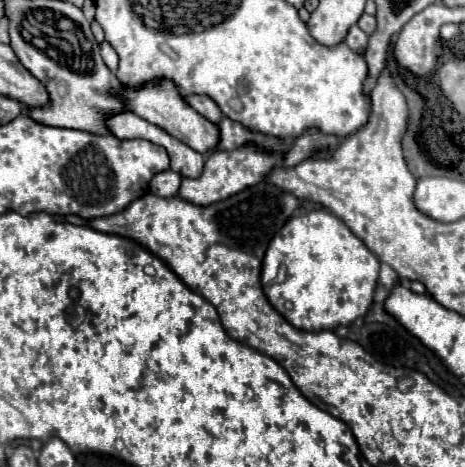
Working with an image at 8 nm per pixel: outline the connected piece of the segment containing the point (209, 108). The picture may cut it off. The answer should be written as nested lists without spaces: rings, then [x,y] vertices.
[[[187,96],[187,100],[191,100],[191,106],[201,114],[207,116],[207,120],[219,124],[223,120],[223,114],[219,110],[219,106],[209,98],[209,96]]]

